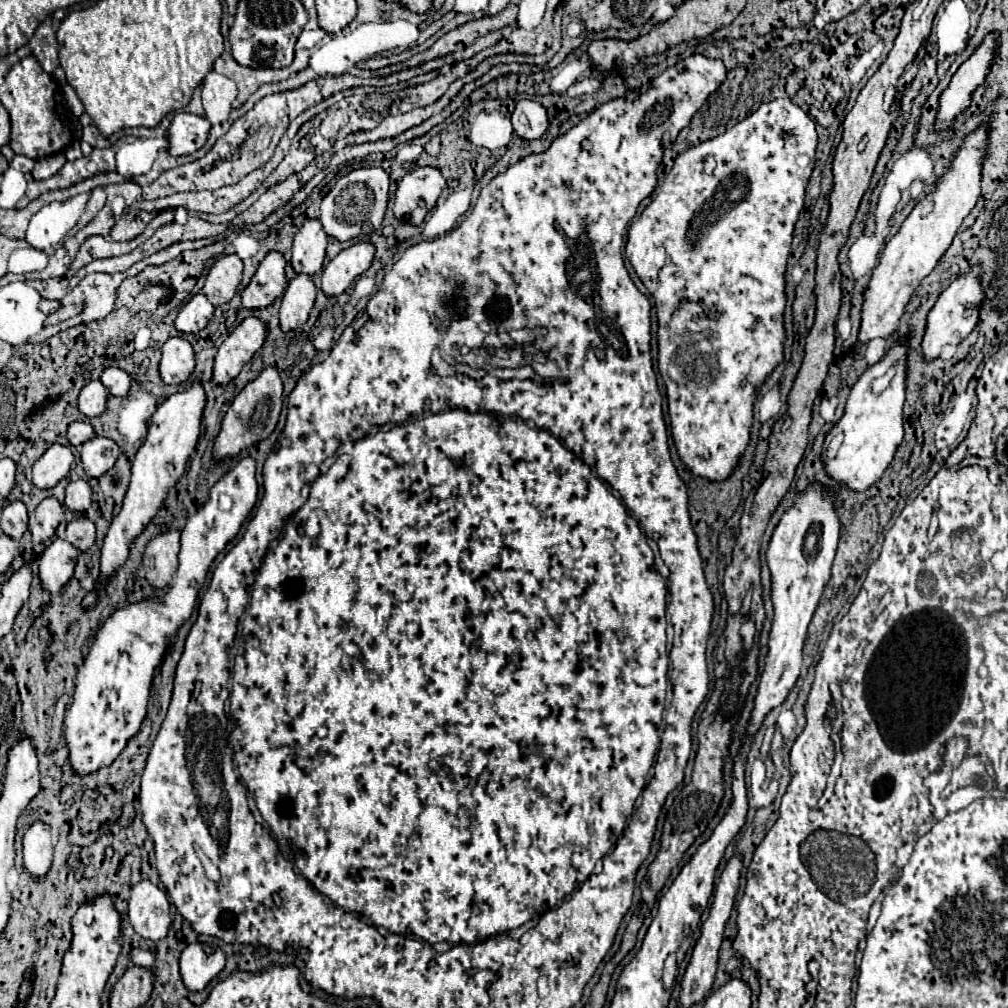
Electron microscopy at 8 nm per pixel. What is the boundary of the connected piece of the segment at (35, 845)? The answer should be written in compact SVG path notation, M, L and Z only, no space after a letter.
M37 820L29 826L29 830L23 836L23 860L25 860L25 868L37 880L41 880L47 874L47 868L51 868L51 860L53 860L49 824Z

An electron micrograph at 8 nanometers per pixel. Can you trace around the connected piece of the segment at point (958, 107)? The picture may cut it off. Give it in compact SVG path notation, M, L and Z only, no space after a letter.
M989 32L975 52L957 68L949 86L939 96L935 132L953 126L953 120L971 106L971 94L985 82L997 54L997 32Z

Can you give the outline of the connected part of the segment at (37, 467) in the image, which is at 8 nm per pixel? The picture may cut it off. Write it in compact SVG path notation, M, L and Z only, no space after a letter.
M53 444L35 464L33 464L33 484L41 490L45 488L53 488L59 484L59 480L63 480L65 476L69 476L71 464L73 464L73 454L67 446L61 444Z

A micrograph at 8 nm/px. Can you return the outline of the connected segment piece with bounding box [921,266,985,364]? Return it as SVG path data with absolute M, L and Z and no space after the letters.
M973 266L967 274L961 274L957 280L953 280L937 298L935 306L929 310L927 314L927 326L925 326L925 334L923 334L923 360L929 364L935 358L939 358L939 352L943 350L945 344L953 344L957 346L959 342L963 342L971 330L977 324L977 314L979 314L979 306L983 302L983 288L979 284L979 276L981 276L981 268Z

